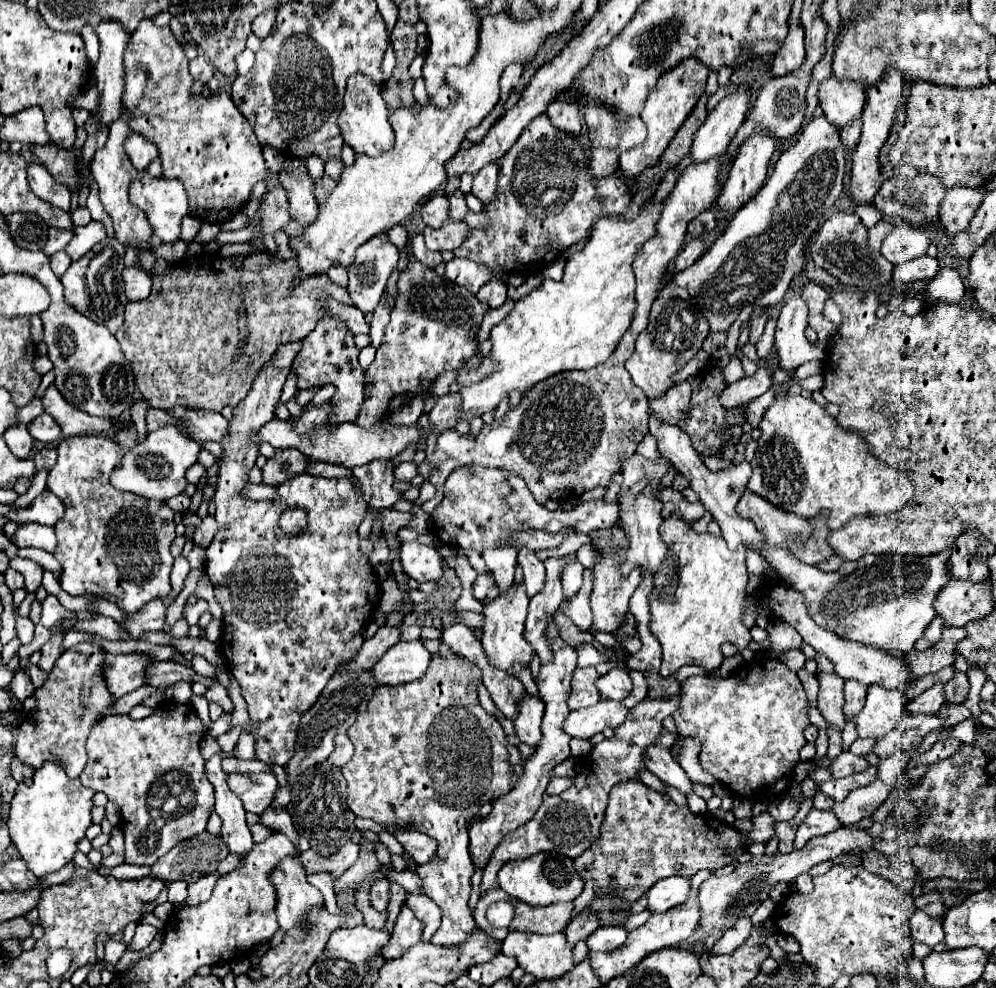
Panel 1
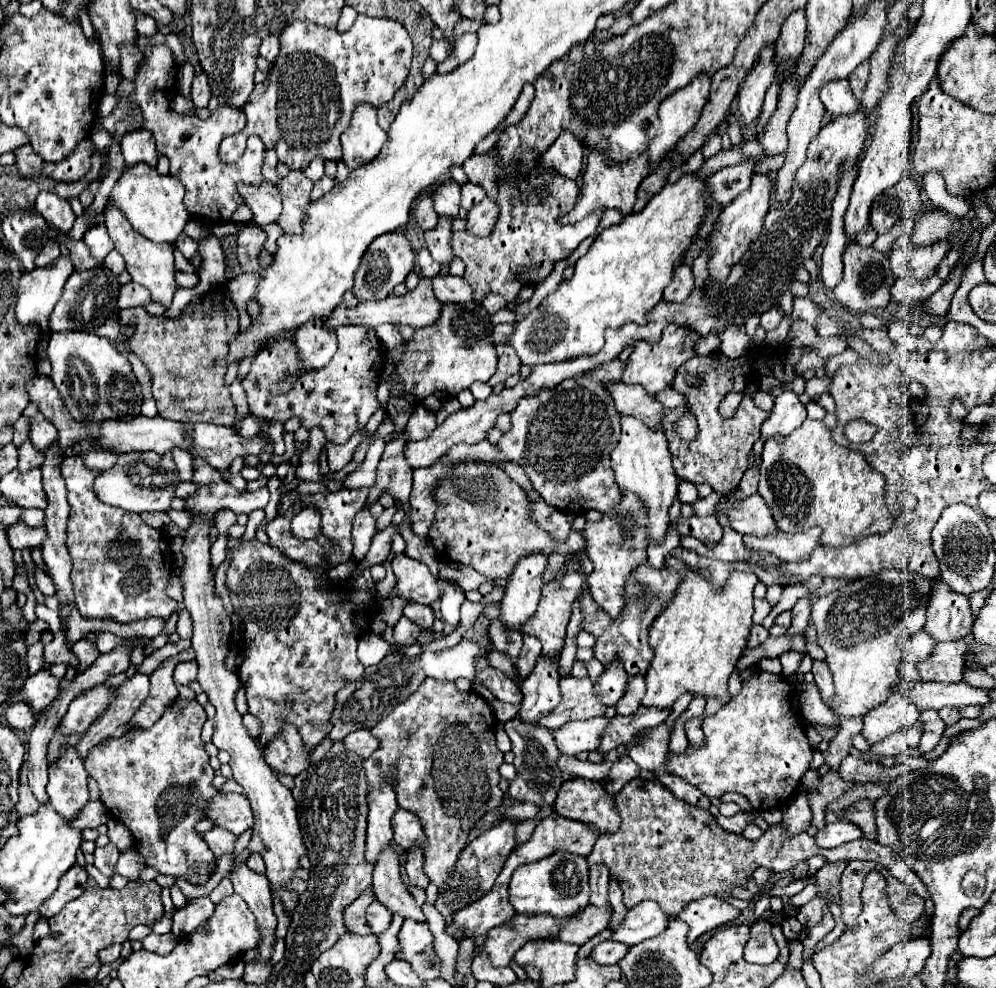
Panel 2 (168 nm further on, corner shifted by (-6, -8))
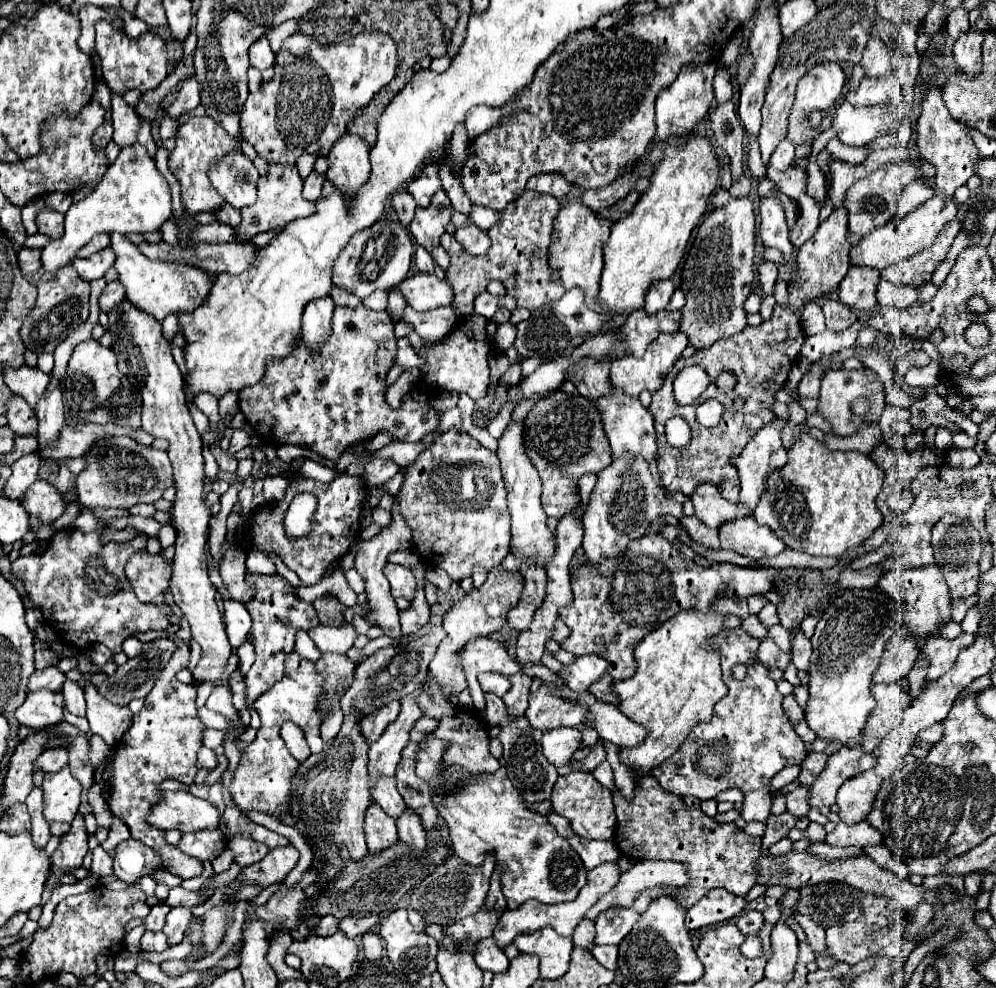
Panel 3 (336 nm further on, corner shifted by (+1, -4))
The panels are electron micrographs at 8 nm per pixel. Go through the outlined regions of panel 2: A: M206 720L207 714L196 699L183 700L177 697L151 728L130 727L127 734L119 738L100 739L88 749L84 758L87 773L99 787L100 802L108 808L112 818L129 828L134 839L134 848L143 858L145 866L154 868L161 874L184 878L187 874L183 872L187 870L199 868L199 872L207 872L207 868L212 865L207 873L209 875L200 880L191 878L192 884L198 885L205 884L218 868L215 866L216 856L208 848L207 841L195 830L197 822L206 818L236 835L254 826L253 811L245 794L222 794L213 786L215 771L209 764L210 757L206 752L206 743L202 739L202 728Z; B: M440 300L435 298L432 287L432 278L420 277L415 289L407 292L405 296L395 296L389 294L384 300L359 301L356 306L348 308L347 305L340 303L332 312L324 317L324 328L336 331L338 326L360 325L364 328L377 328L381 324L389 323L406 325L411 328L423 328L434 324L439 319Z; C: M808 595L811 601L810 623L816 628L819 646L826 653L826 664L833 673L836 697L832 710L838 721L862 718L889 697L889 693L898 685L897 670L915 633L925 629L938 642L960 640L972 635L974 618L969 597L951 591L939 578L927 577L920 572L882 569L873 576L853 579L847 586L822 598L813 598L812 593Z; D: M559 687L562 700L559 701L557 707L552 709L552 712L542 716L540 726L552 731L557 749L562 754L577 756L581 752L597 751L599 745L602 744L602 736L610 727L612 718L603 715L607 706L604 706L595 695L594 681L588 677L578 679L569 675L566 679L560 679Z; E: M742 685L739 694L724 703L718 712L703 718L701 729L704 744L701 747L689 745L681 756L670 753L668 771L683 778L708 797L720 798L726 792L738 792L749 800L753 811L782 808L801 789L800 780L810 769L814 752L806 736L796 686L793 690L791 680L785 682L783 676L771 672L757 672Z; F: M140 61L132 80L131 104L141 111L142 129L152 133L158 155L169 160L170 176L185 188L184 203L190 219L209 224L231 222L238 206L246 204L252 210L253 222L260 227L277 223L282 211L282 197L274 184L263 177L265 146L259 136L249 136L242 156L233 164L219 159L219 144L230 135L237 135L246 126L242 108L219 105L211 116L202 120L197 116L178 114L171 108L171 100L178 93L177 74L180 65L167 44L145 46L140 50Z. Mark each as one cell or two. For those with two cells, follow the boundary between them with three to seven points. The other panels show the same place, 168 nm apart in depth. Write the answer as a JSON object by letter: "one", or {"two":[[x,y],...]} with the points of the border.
{"A":{"two":[[219,792],[209,801],[205,817]]},"B":"one","C":{"two":[[938,580],[930,592],[929,602],[926,605],[924,628]]},"D":{"two":[[603,716],[597,715],[581,720],[570,720],[552,731]]},"E":"one","F":{"two":[[265,180],[258,186],[243,182],[237,186],[245,203]]}}

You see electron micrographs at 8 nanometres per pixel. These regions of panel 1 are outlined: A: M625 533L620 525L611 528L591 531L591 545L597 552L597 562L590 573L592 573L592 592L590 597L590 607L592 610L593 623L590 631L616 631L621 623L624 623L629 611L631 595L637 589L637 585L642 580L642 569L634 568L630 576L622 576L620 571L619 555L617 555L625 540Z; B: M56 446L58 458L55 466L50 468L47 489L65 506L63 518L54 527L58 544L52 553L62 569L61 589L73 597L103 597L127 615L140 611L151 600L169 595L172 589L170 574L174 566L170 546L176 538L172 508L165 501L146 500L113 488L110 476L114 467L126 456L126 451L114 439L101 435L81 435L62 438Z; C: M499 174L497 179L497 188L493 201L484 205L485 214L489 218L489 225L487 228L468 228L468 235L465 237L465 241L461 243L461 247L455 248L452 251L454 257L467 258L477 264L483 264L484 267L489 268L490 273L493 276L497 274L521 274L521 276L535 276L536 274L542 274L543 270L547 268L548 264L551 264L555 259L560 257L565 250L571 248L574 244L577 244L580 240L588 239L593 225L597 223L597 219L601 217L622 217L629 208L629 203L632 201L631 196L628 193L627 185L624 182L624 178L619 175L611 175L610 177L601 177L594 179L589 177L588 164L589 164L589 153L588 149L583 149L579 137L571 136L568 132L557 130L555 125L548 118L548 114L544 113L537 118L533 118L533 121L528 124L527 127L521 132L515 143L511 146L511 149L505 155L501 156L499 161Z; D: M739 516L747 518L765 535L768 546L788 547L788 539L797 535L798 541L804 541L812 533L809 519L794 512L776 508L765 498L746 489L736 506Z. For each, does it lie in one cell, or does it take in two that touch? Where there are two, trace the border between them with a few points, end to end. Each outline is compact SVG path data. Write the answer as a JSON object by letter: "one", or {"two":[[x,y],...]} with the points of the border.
{"A":"one","B":"one","C":"one","D":"one"}

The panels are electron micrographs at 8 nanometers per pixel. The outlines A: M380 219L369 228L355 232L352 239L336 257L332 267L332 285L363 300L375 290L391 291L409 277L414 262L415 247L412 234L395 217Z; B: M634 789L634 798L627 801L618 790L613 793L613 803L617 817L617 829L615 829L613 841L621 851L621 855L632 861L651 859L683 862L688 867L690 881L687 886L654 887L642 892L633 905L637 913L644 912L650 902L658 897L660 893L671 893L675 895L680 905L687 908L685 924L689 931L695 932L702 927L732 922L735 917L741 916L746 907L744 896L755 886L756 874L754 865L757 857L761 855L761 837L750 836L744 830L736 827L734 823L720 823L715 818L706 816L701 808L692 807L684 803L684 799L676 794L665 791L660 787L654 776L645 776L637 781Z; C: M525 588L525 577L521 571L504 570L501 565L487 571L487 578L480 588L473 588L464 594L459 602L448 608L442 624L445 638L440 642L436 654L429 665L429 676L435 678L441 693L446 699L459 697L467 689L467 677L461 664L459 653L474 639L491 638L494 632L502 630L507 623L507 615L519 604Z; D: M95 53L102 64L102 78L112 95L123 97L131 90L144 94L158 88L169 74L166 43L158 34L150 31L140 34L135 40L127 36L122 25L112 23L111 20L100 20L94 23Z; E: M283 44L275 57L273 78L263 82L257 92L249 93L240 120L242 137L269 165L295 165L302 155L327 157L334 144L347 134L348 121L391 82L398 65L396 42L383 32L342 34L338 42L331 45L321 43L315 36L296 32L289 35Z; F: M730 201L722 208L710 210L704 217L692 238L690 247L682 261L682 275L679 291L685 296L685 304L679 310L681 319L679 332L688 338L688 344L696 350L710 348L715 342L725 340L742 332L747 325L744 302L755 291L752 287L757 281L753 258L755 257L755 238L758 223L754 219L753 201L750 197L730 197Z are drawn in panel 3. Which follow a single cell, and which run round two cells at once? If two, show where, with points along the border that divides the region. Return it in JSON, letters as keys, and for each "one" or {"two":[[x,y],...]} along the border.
{"A":"one","B":{"two":[[743,897],[731,893],[727,889],[716,887],[708,891],[687,909]]},"C":"one","D":"one","E":"one","F":"one"}

